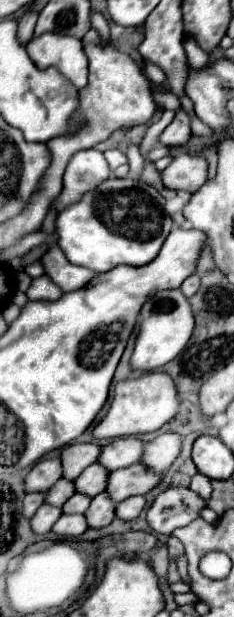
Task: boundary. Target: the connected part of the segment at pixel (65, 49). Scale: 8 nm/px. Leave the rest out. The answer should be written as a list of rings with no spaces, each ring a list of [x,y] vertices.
[[[48,32],[40,38],[32,38],[26,50],[38,68],[56,66],[56,70],[60,70],[60,74],[64,74],[64,78],[68,78],[78,90],[88,84],[88,60],[78,38]]]

